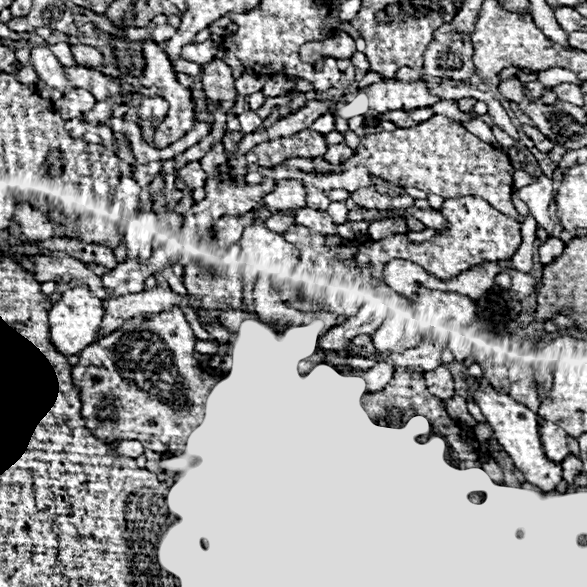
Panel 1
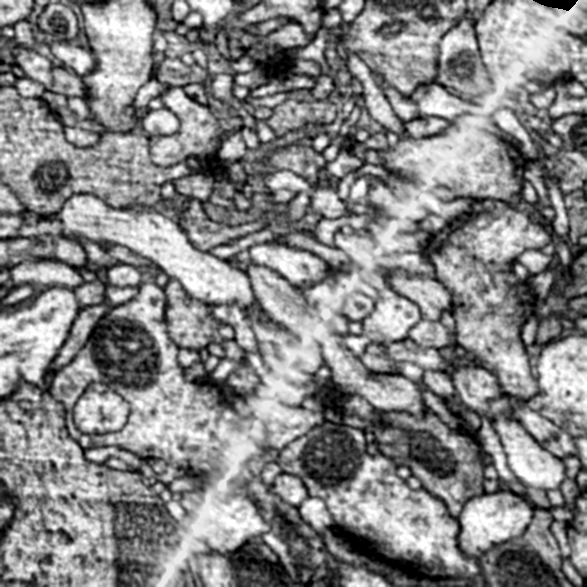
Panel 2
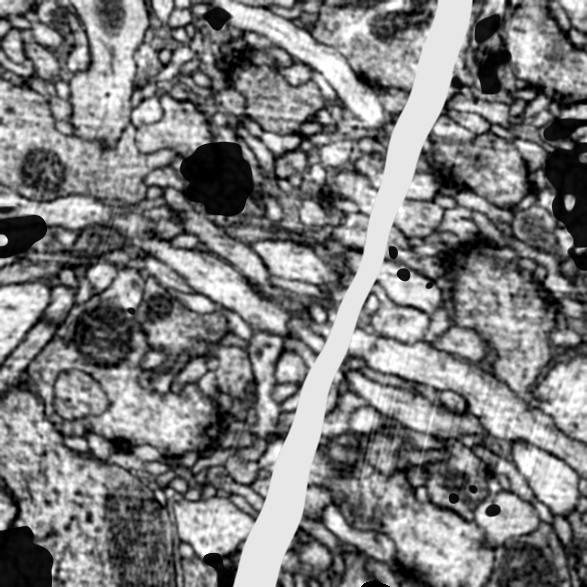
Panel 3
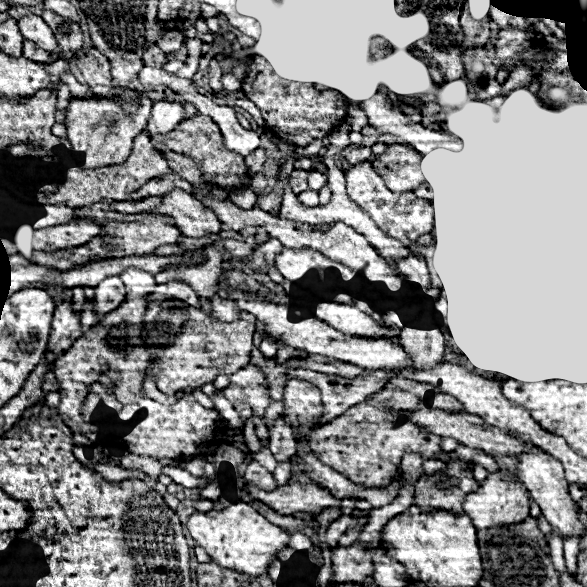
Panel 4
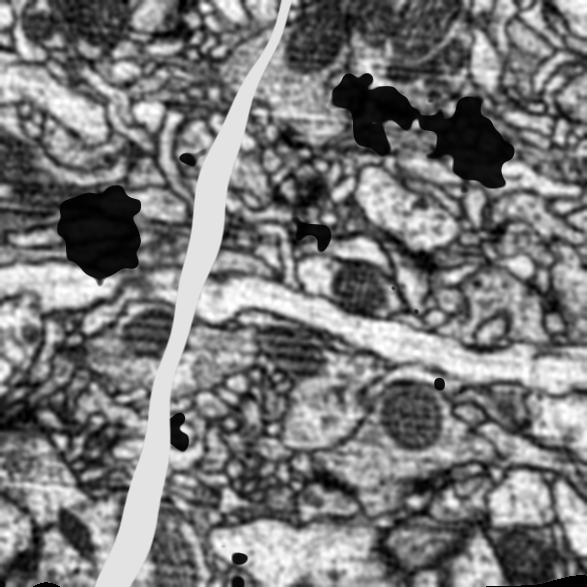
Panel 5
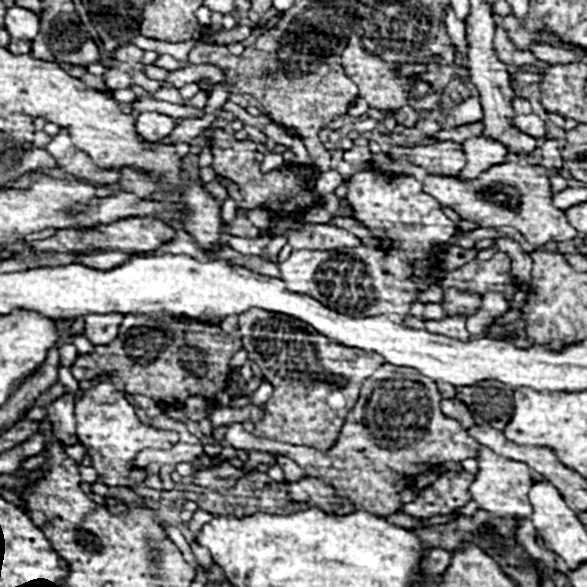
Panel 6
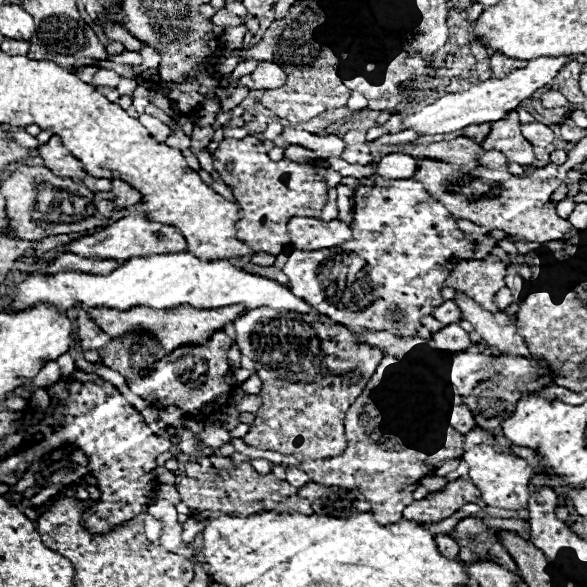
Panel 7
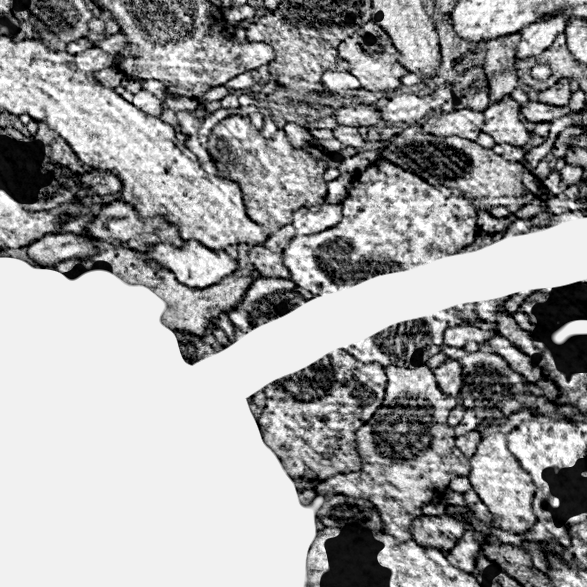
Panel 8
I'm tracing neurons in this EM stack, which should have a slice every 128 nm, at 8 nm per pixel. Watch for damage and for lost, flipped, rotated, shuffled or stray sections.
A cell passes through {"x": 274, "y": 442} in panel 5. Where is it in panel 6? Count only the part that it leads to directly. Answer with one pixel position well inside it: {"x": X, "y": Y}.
{"x": 397, "y": 431}

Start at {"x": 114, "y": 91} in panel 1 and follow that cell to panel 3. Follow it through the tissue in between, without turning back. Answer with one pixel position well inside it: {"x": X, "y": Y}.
{"x": 47, "y": 65}

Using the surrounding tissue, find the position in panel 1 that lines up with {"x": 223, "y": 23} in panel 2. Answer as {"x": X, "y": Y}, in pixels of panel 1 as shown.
{"x": 217, "y": 15}

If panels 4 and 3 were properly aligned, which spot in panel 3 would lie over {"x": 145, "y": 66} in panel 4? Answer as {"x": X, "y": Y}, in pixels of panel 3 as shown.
{"x": 130, "y": 61}

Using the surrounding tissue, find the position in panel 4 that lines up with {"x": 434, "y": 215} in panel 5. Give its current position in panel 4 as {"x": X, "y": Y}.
{"x": 420, "y": 210}

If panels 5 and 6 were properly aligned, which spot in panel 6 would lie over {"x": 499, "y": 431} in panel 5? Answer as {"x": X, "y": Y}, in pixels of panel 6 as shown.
{"x": 481, "y": 425}

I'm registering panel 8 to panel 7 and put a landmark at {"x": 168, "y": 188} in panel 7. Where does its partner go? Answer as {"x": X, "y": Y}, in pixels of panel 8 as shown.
{"x": 161, "y": 167}

